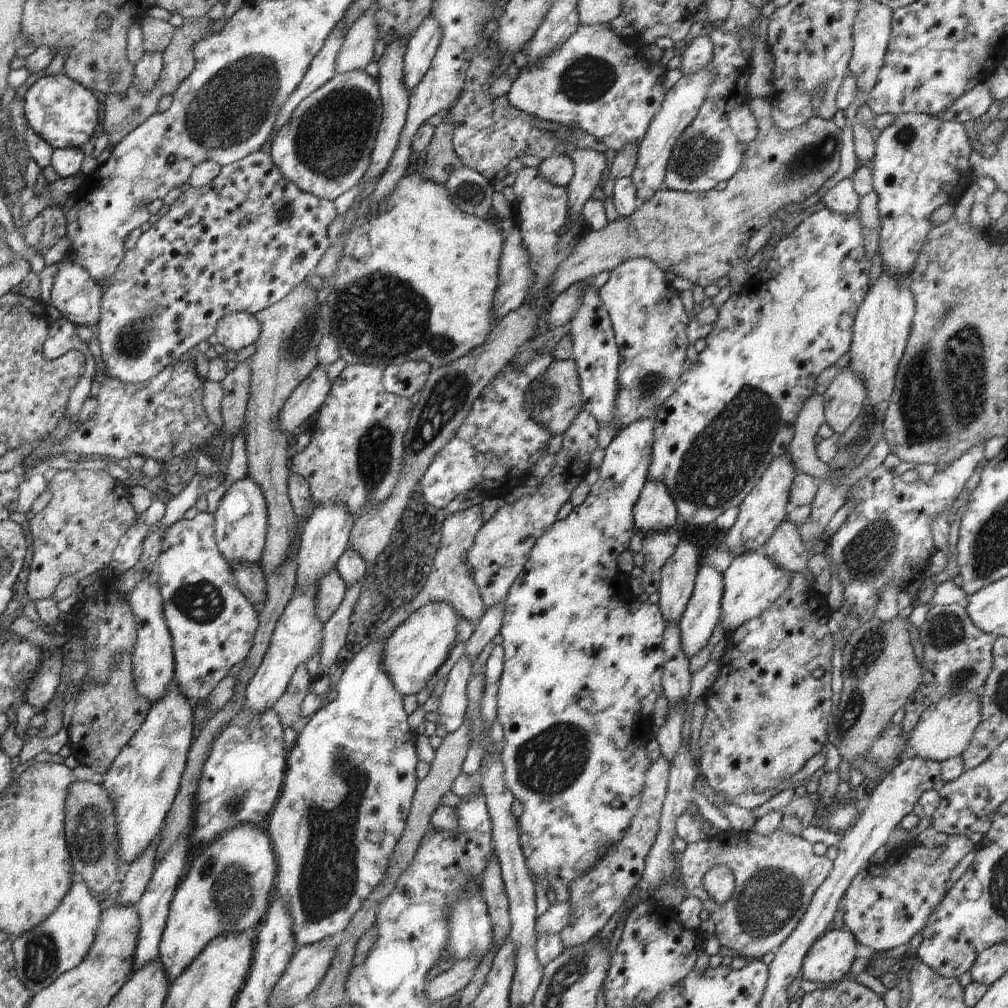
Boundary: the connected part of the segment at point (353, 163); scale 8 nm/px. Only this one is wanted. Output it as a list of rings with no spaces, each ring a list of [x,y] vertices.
[[[360,70],[337,74],[296,106],[288,123],[272,140],[270,158],[282,176],[302,192],[334,201],[362,180],[381,120],[377,80]]]

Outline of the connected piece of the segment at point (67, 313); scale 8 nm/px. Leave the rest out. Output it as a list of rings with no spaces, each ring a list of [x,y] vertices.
[[[70,257],[58,262],[50,304],[72,325],[94,327],[100,321],[102,290]]]

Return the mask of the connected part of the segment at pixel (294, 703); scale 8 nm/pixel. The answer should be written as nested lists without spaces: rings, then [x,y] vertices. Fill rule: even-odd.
[[[306,663],[298,664],[296,672],[292,674],[288,687],[283,696],[274,704],[273,710],[279,717],[282,726],[293,727],[296,720],[300,720],[300,706],[304,696],[309,692],[313,678],[310,678]]]

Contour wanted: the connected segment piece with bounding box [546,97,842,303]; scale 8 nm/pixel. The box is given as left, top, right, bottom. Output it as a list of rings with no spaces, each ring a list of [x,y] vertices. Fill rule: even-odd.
[[[766,97],[753,98],[747,102],[756,118],[758,133],[756,139],[745,146],[740,170],[727,181],[724,190],[690,193],[662,188],[649,202],[643,202],[630,217],[616,219],[600,231],[586,230],[580,242],[574,246],[574,252],[556,268],[546,298],[550,298],[553,303],[572,284],[593,279],[601,272],[612,271],[616,266],[639,257],[648,258],[664,273],[672,272],[703,289],[727,276],[734,265],[740,262],[740,258],[747,254],[746,245],[752,234],[769,224],[771,216],[775,216],[778,210],[785,209],[791,203],[801,204],[818,192],[838,172],[840,165],[841,130],[832,119],[814,117],[806,125],[783,132],[776,124],[772,124],[770,101],[771,97]]]

